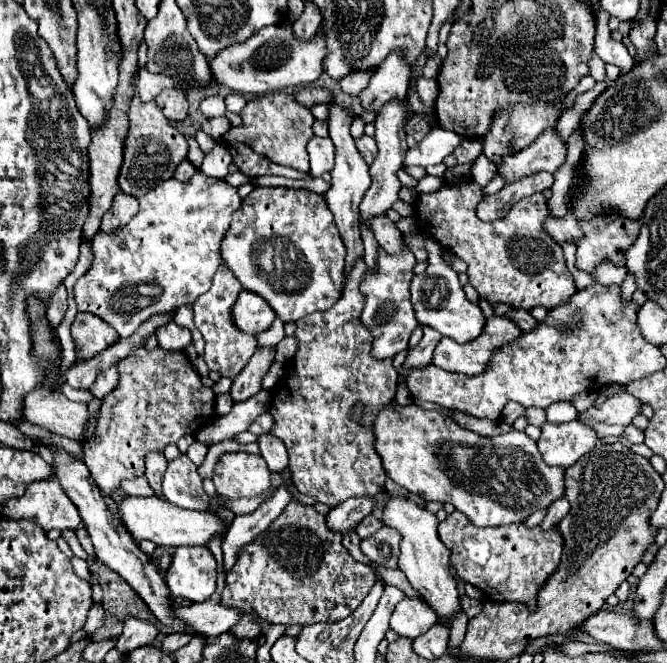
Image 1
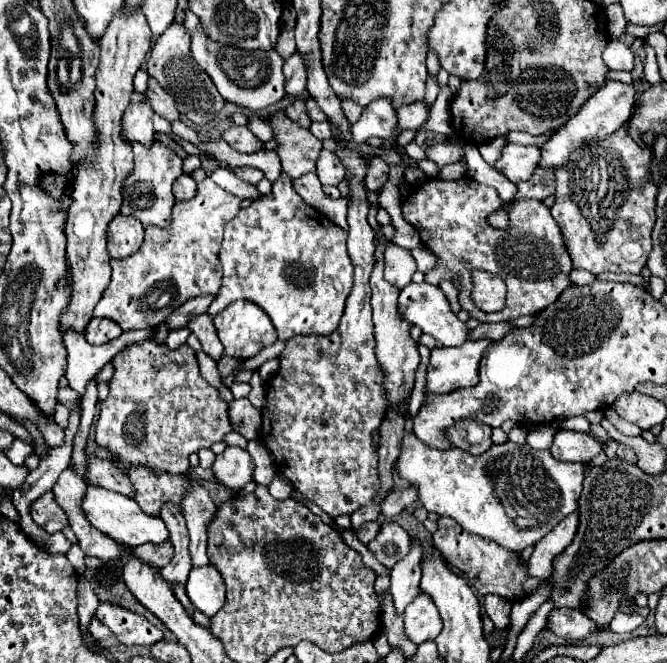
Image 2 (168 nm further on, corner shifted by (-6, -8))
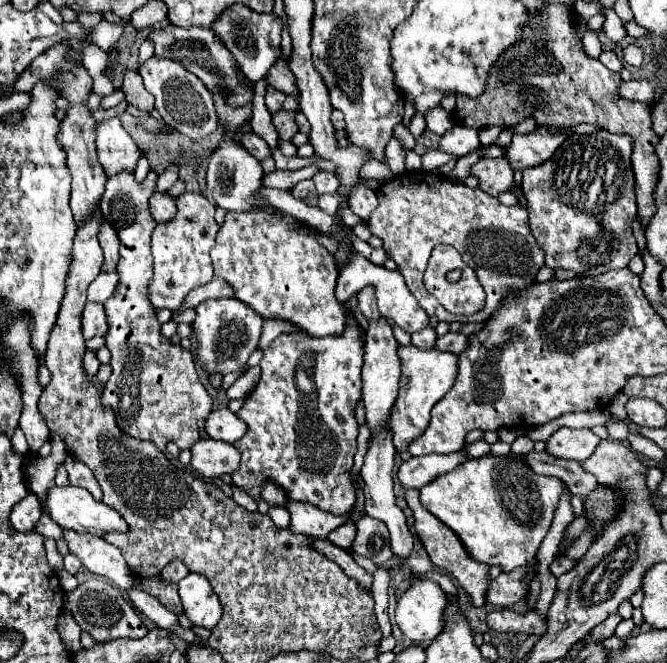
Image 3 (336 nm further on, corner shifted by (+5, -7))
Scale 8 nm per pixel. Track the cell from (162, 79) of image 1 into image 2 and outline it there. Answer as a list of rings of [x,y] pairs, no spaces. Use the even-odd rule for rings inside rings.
[[[148,102],[142,104],[130,104],[122,116],[122,130],[120,136],[124,136],[124,142],[128,144],[144,144],[152,146],[154,140],[154,126],[152,126],[152,108]]]

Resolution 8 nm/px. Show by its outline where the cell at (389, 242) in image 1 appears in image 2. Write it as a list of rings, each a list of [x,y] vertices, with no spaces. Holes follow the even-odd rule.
[[[388,242],[384,260],[386,260],[384,280],[394,284],[398,290],[402,290],[412,280],[412,274],[416,272],[416,262],[410,256],[410,250],[404,250],[404,248]]]

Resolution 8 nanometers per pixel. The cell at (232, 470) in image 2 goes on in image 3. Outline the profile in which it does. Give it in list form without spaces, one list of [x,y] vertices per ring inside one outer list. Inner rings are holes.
[[[201,439],[197,445],[193,445],[191,453],[191,467],[207,479],[231,475],[241,463],[241,453],[237,447],[215,439]]]

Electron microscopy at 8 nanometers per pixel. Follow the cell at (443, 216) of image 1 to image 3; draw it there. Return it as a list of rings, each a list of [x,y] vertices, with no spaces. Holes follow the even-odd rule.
[[[405,171],[393,181],[383,183],[377,189],[377,197],[379,205],[369,217],[367,225],[373,235],[385,241],[383,247],[399,265],[407,287],[413,291],[421,307],[425,307],[431,317],[437,315],[439,321],[487,321],[501,307],[507,295],[517,295],[531,287],[535,283],[535,275],[545,265],[545,251],[531,233],[527,209],[521,205],[501,205],[497,197],[487,195],[479,187],[473,189],[465,183],[455,183],[439,173]],[[439,243],[453,245],[463,255],[465,263],[477,271],[477,277],[487,293],[485,307],[477,315],[453,315],[445,311],[445,307],[441,307],[441,303],[425,289],[423,273],[433,247]]]

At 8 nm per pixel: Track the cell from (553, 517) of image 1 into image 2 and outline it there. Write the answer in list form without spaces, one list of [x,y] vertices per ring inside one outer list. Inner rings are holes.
[[[572,512],[572,516],[566,516],[550,534],[546,534],[536,546],[534,552],[526,564],[528,576],[548,580],[552,576],[554,558],[572,544],[574,534],[578,528],[578,512]]]

